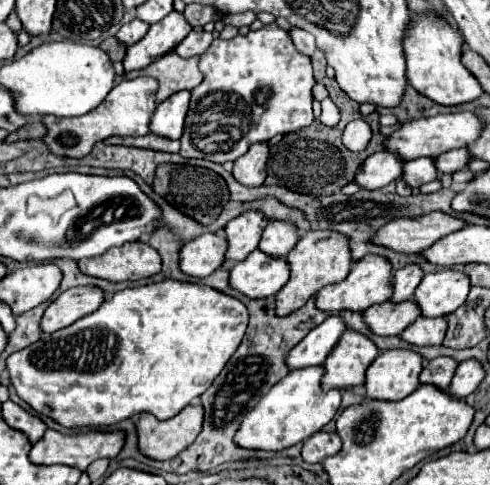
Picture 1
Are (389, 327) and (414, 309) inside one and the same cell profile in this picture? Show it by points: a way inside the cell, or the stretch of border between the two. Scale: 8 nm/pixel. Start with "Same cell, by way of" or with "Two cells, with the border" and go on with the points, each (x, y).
Same cell, by way of (401, 320)

